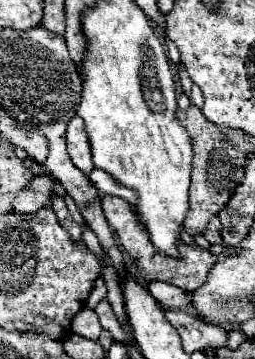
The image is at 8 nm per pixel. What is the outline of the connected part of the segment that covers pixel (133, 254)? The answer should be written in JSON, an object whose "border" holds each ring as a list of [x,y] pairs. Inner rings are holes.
{"border":[[[103,195],[101,207],[103,207],[103,213],[105,213],[109,225],[117,233],[119,243],[129,253],[131,261],[139,267],[139,271],[147,283],[165,281],[165,283],[171,283],[185,291],[195,291],[199,285],[203,285],[203,281],[207,281],[207,273],[209,273],[211,265],[217,261],[217,257],[209,249],[181,245],[179,259],[163,257],[163,253],[155,253],[155,249],[151,249],[151,243],[147,241],[147,233],[143,233],[143,225],[139,225],[139,221],[135,221],[135,217],[131,217],[131,205],[125,199],[113,197],[113,195]]]}

